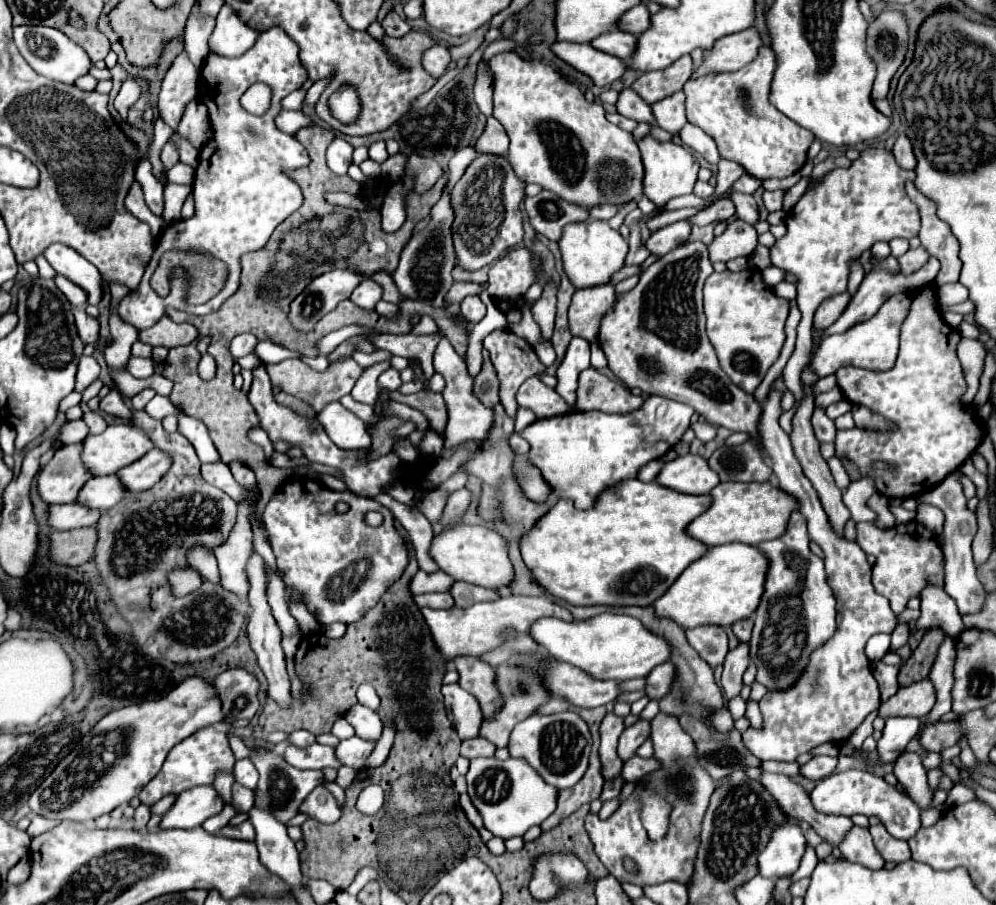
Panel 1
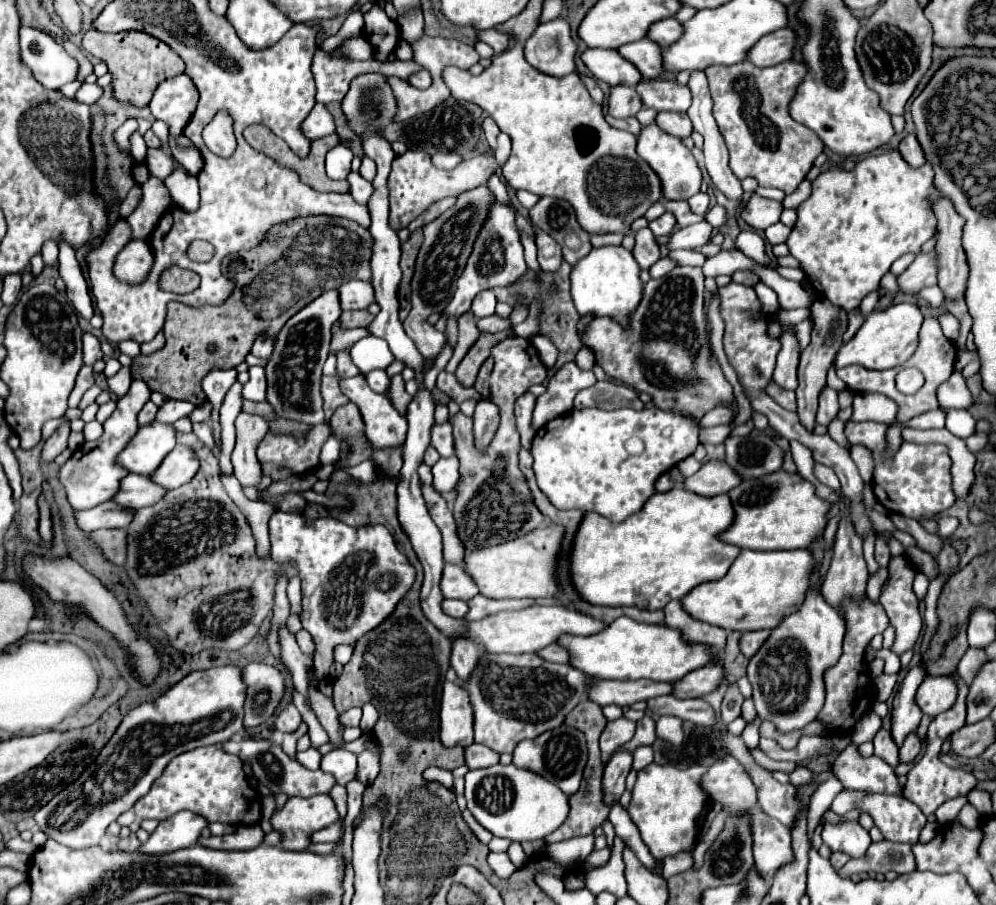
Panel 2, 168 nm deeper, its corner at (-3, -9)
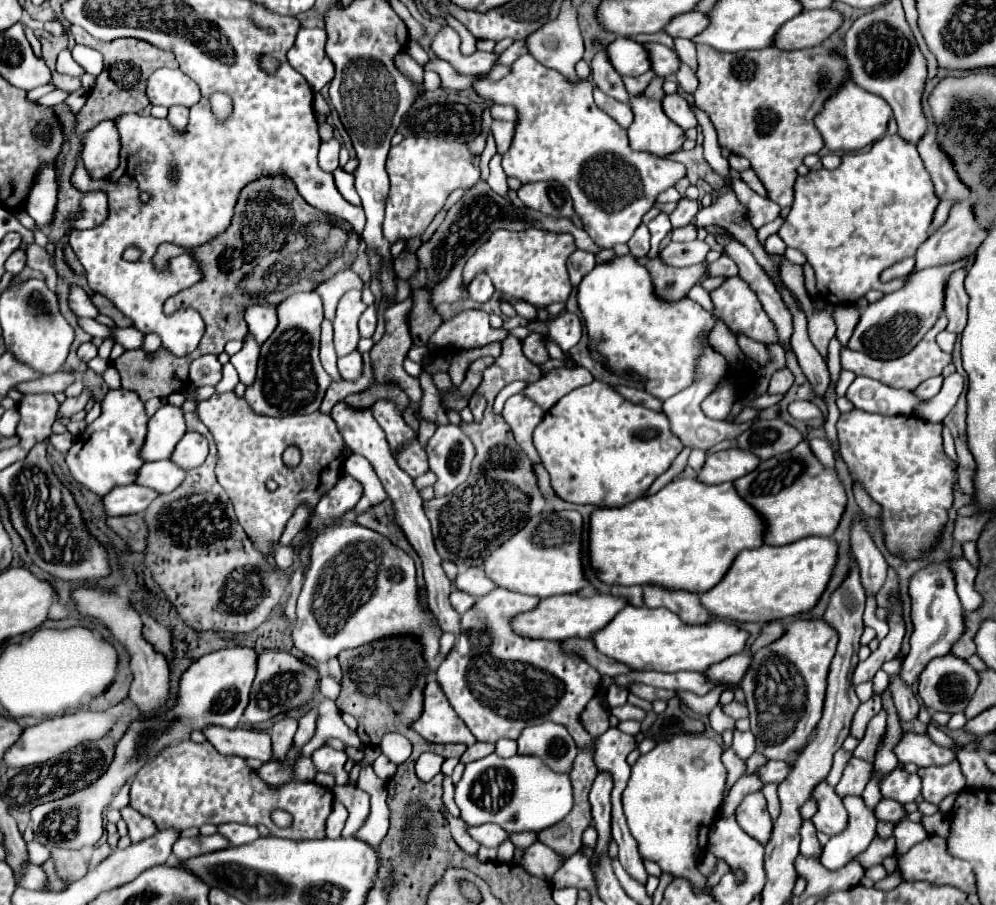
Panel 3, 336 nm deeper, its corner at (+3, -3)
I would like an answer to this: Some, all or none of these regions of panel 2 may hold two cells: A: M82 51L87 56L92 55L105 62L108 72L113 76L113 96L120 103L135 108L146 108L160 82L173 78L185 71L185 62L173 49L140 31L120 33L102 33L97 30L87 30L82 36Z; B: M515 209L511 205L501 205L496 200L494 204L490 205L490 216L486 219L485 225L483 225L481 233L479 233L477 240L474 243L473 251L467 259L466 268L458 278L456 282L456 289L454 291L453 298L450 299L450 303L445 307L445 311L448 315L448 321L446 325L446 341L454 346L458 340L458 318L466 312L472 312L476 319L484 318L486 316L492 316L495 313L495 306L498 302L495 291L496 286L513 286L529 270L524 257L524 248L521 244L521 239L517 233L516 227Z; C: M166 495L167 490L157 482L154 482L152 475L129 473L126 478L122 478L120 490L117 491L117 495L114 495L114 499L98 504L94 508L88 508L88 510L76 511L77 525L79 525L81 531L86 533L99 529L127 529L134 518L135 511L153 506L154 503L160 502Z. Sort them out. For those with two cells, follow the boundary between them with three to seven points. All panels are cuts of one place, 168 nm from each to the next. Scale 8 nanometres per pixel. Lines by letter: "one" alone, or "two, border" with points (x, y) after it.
A: one
B: two, border (492, 289), (490, 287), (483, 289), (472, 300), (470, 311)
C: two, border (113, 501), (124, 506), (134, 511)

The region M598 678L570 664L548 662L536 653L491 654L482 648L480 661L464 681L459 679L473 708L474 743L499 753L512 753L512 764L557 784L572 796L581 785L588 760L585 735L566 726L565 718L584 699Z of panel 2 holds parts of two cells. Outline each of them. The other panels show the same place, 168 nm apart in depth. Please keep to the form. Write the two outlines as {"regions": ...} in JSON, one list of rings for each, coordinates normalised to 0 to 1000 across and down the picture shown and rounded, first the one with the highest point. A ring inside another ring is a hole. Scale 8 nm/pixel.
{"regions":[[[[484,716],[482,730],[466,752],[461,750],[471,770],[475,782],[476,821],[484,822],[501,832],[515,832],[520,820],[535,817],[549,807],[566,800],[567,793],[586,772],[590,772],[590,762],[600,749],[587,745],[572,734],[550,731],[538,722],[528,723],[493,723]]],[[[567,799],[545,809],[539,815],[520,820],[514,832],[514,844],[542,855],[544,860],[559,866],[569,880],[574,880],[581,873],[589,840],[590,828],[587,812],[577,803],[568,802]]]]}

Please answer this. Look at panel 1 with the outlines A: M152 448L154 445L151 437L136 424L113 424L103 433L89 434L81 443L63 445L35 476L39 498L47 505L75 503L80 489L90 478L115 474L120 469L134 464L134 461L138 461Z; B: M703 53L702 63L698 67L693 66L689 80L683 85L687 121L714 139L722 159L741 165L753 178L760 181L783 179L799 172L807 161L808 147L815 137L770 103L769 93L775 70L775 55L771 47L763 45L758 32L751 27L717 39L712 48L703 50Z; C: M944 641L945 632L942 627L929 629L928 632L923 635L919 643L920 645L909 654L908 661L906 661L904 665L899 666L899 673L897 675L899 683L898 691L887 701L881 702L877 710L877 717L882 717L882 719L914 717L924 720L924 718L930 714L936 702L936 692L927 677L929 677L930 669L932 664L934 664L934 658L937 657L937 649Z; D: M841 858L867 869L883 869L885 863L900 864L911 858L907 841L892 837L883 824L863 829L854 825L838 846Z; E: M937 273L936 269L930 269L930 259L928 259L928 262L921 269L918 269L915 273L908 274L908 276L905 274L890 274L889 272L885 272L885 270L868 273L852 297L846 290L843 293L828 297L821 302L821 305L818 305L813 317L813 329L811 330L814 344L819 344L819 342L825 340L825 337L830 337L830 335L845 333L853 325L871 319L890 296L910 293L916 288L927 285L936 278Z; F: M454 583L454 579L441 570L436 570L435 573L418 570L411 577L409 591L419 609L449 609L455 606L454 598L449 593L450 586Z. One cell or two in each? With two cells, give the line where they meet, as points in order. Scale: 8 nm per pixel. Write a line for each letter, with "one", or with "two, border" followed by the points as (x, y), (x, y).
A: two, border (81, 443), (80, 459), (91, 477)
B: two, border (762, 44), (754, 58), (736, 70), (705, 74), (689, 80)
C: two, border (926, 677), (924, 680), (918, 680), (908, 686), (899, 688)
D: two, border (869, 829), (874, 848), (887, 861)
E: two, border (851, 297), (836, 320), (827, 327), (813, 328)
F: two, border (448, 592), (432, 591), (413, 596)

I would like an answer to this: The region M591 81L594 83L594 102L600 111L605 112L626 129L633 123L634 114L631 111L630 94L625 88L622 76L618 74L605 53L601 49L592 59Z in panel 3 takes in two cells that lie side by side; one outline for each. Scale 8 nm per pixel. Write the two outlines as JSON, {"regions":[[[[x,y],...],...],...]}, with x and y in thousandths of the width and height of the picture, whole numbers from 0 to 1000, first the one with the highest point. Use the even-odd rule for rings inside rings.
{"regions":[[[[607,53],[599,57],[594,66],[592,82],[596,96],[601,97],[601,101],[606,102],[609,106],[613,106],[613,109],[627,115],[633,114],[633,104],[628,97],[624,84],[613,74]]],[[[599,96],[595,98],[595,106],[596,113],[599,115],[602,123],[613,128],[623,140],[632,143],[637,131],[633,114],[627,115],[617,109],[613,109],[613,106],[609,106],[606,102],[601,101]]]]}

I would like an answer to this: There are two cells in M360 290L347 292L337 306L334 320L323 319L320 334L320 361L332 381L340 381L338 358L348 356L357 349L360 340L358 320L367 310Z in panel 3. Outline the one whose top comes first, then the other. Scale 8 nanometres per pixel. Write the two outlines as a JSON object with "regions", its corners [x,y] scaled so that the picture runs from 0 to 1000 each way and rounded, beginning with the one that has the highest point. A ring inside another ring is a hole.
{"regions":[[[[352,320],[339,334],[337,348],[333,355],[335,386],[339,396],[349,393],[358,386],[361,376],[359,354],[369,340],[362,331],[362,324],[361,320]]],[[[324,352],[321,369],[321,399],[326,411],[332,417],[333,421],[341,421],[342,417],[340,406],[338,404],[339,393],[335,386],[335,366],[333,356]]]]}

